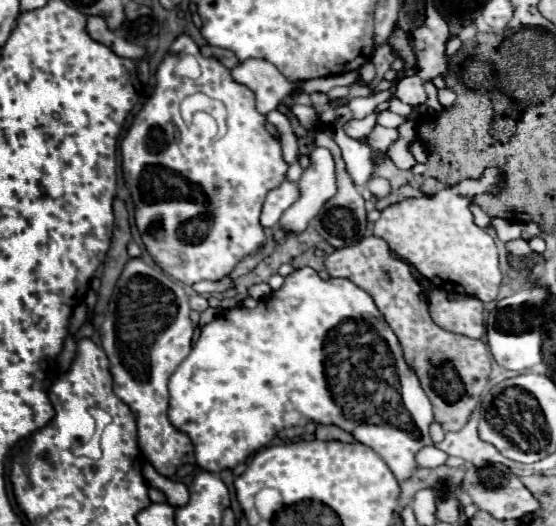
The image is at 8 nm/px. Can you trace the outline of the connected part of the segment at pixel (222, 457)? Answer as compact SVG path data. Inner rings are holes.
M310 266L304 268L296 268L294 272L290 272L282 284L282 288L274 290L268 298L260 300L256 308L246 308L246 306L236 306L230 308L226 312L222 312L220 316L216 316L210 324L202 326L202 334L196 342L196 346L192 348L192 352L188 354L188 358L176 368L176 372L170 378L170 410L168 410L168 418L172 422L172 426L184 434L188 434L188 438L194 444L194 454L196 454L196 462L200 468L220 474L222 470L232 470L236 464L246 462L248 456L252 456L254 452L258 452L260 448L264 448L266 444L270 444L272 438L276 438L276 434L284 428L292 428L292 426L306 426L308 422L316 422L316 424L334 424L346 432L350 432L360 444L366 444L368 448L372 448L376 454L380 454L380 458L384 458L384 462L388 464L388 468L394 472L396 480L402 482L406 478L410 478L416 472L416 462L414 456L420 448L430 446L430 434L428 434L428 426L434 422L432 416L432 404L426 396L426 392L420 386L420 380L416 376L416 372L406 364L404 354L402 354L402 346L396 338L396 334L392 332L392 328L386 324L384 316L380 314L380 310L376 308L372 296L368 292L364 292L362 288L358 288L354 282L350 282L348 278L328 278L322 280L318 276L318 272ZM378 390L394 390L394 426L386 426L386 414L392 408L390 404L390 396L388 392L380 394Z

